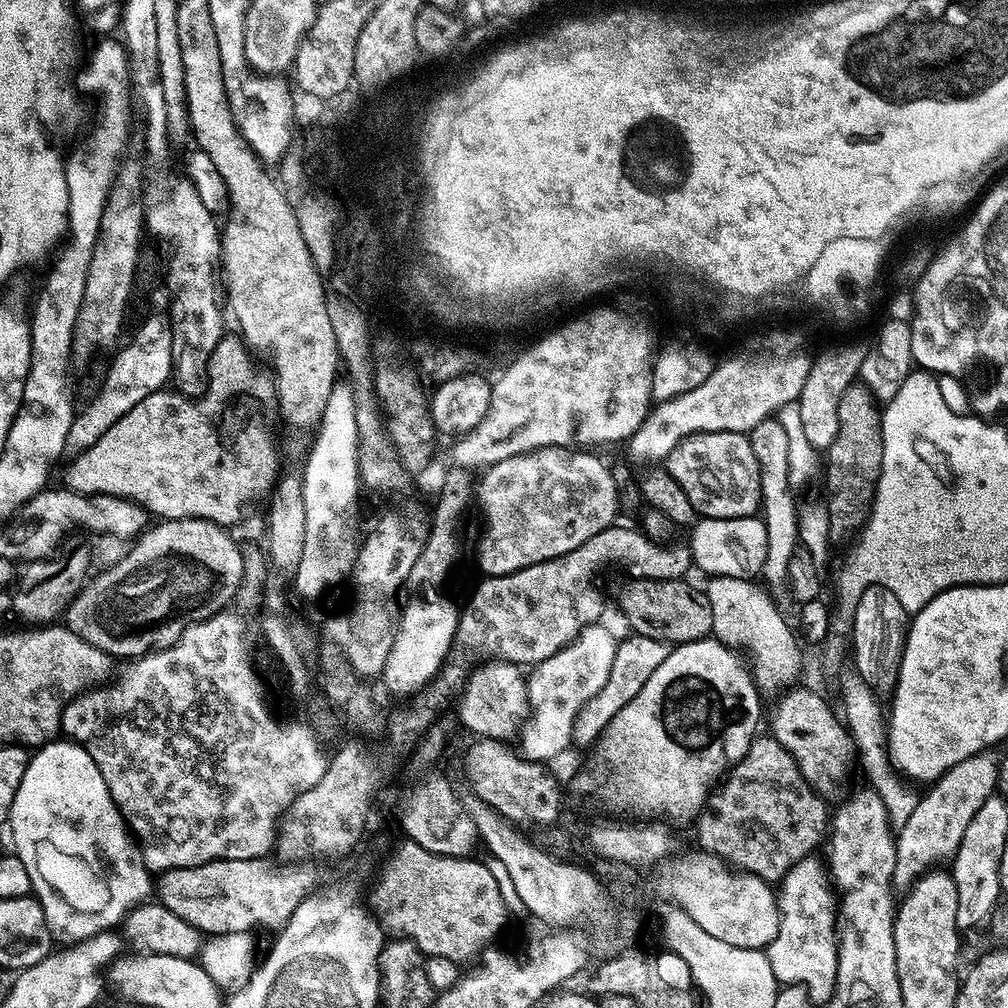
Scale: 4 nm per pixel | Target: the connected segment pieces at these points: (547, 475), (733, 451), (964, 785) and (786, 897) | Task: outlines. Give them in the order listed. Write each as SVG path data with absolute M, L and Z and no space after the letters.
M540 448L524 456L506 458L483 473L484 484L477 486L476 496L488 515L488 529L476 548L476 564L484 576L510 574L531 564L558 558L582 546L586 538L594 538L594 534L617 523L617 485L610 467L588 452L591 451Z
M696 433L674 446L666 471L682 486L699 515L714 520L756 516L761 507L760 472L745 433Z
M985 750L958 762L946 774L942 774L931 785L928 793L921 795L914 809L914 814L907 819L906 826L898 831L896 836L896 861L894 862L894 874L892 883L897 889L907 890L924 875L925 872L933 869L939 860L951 861L955 857L956 851L960 849L962 834L966 834L966 826L970 826L970 818L982 810L982 802L986 802L997 791L1000 782L1000 761L999 755L995 756L995 751Z
M814 858L801 860L784 875L784 879L778 888L780 929L771 944L768 945L766 953L781 985L801 984L808 988L809 996L816 1006L824 1006L831 1000L836 989L838 896L830 883L830 876L825 865L823 863L820 865L815 860Z

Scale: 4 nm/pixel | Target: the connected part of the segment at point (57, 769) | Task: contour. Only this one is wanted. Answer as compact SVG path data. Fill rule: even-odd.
M57 738L43 746L37 747L31 753L28 765L26 766L26 774L22 774L22 786L18 786L18 794L14 794L14 806L10 806L7 827L9 829L12 828L12 844L16 847L13 848L14 854L20 859L22 866L26 866L26 870L30 874L34 896L45 910L45 917L48 919L51 931L59 939L61 936L64 940L70 940L68 942L81 942L91 939L92 936L97 936L100 932L115 929L117 926L123 925L126 917L134 913L137 908L151 897L148 896L151 892L153 895L153 873L148 865L145 864L144 854L140 850L136 837L132 835L128 824L125 822L124 815L120 813L120 808L114 802L114 798L110 798L110 790L106 786L106 778L102 776L102 770L98 768L94 758L88 753L87 748L71 738Z

